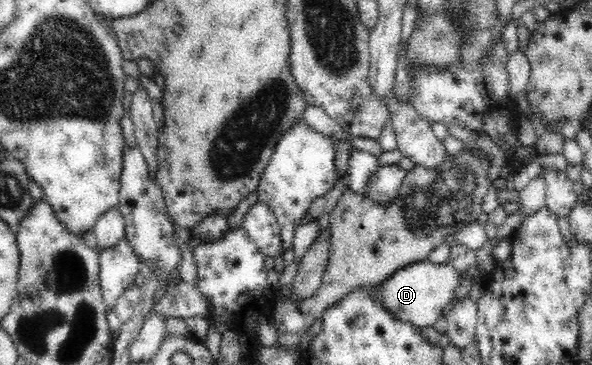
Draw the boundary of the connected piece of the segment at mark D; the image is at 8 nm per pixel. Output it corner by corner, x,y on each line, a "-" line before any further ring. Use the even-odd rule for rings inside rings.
428,259
396,270
392,277
374,286
378,304
394,318
416,328
432,327
441,317
442,309
454,301
454,293
465,276
456,272
450,263
435,265

